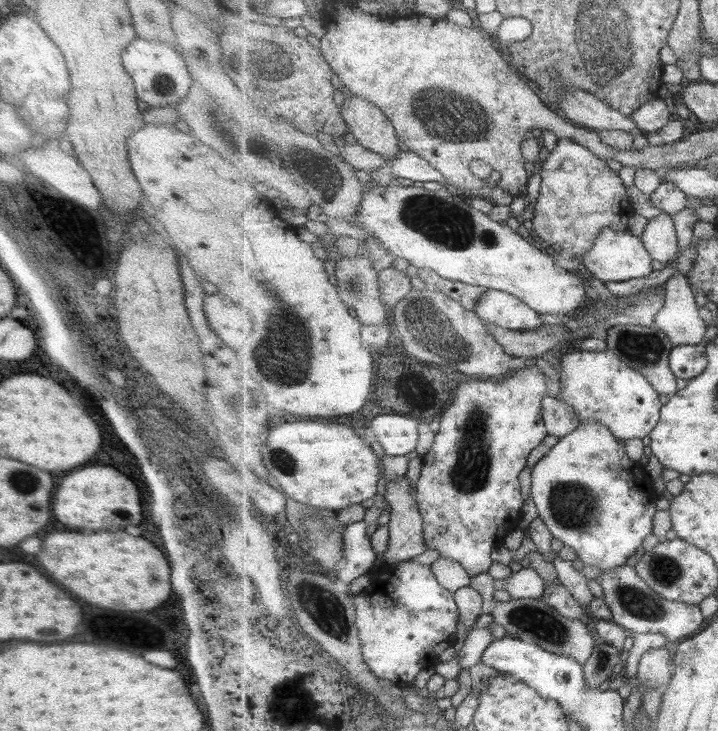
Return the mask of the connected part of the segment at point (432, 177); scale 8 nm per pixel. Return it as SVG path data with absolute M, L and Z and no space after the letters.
M401 151L391 163L393 178L409 178L415 182L439 182L445 186L449 185L447 178L439 170L413 151Z

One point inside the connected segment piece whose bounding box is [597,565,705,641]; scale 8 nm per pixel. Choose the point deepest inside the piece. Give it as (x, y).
(634, 605)

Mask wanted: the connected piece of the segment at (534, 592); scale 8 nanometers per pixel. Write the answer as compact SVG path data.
M528 566L503 580L495 579L495 590L507 590L515 600L543 599L545 580L533 567Z

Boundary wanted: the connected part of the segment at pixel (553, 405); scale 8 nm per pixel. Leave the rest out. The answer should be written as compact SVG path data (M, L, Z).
M547 396L541 404L541 415L543 415L549 436L557 436L562 439L575 432L582 426L579 415L573 407L569 407L565 401L557 397Z

